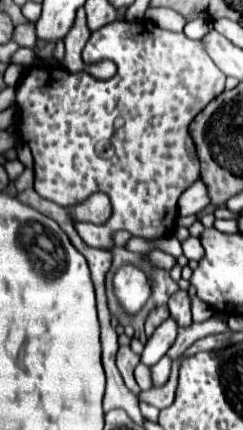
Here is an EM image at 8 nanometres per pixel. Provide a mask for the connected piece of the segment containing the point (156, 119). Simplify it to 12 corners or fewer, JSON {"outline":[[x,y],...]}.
{"outline":[[98,28],[34,64],[16,134],[36,192],[114,214],[92,248],[160,238],[200,178],[190,122],[226,76],[202,40]]}

